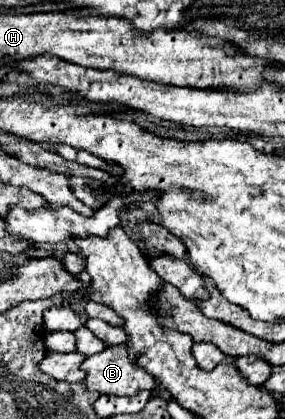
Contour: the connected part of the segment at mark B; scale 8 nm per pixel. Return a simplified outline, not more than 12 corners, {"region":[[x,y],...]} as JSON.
{"region":[[124,344],[82,362],[86,388],[112,396],[154,390]]}

